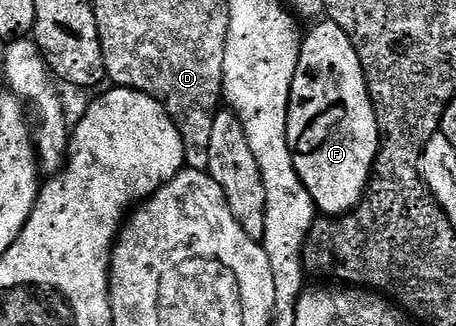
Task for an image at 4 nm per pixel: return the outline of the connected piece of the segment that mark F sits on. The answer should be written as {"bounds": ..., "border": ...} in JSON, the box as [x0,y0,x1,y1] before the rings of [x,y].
{"bounds":[286,19,380,215],"border":[[[327,19],[321,21],[321,25],[303,34],[300,43],[298,65],[288,95],[286,139],[294,171],[304,184],[312,204],[321,214],[339,215],[350,212],[364,195],[364,188],[372,175],[372,165],[376,162],[376,152],[380,149],[380,128],[360,60],[346,31]]]}

